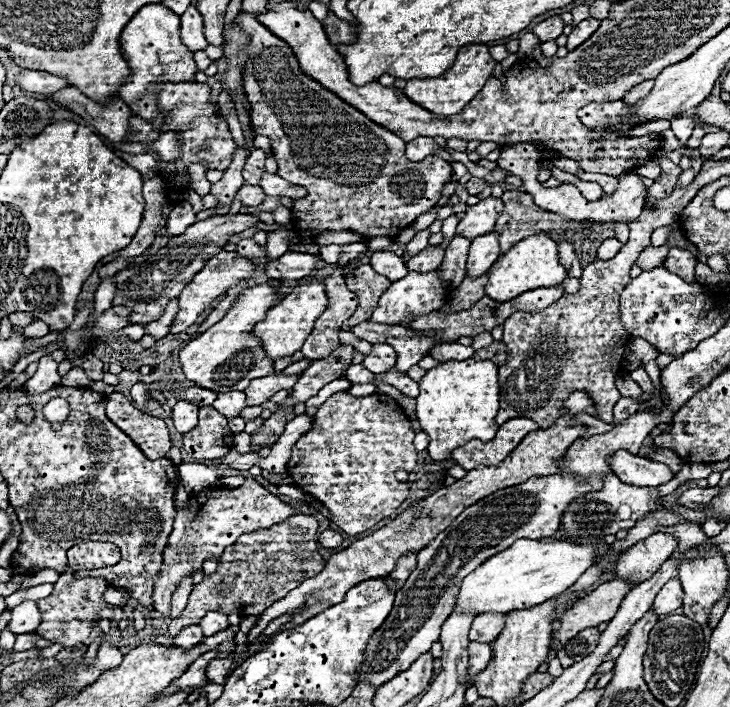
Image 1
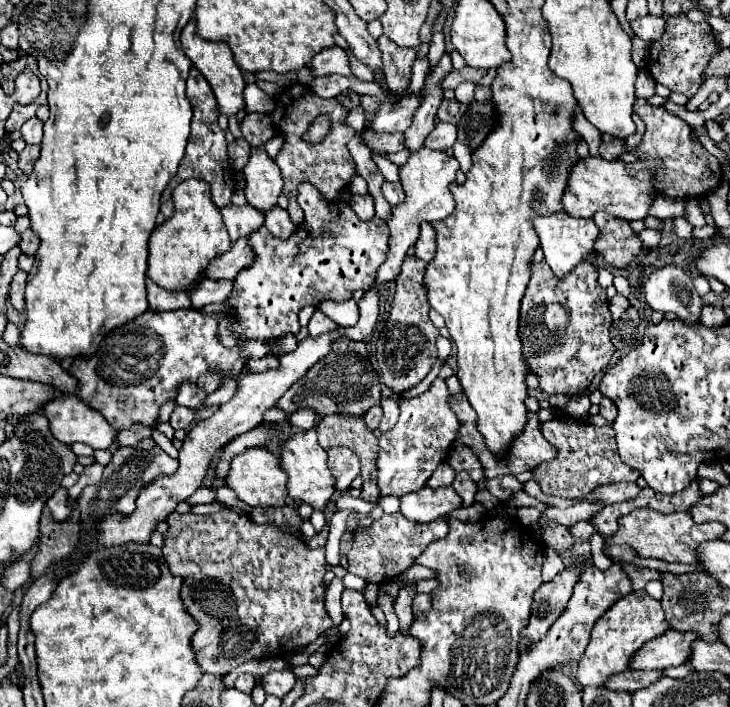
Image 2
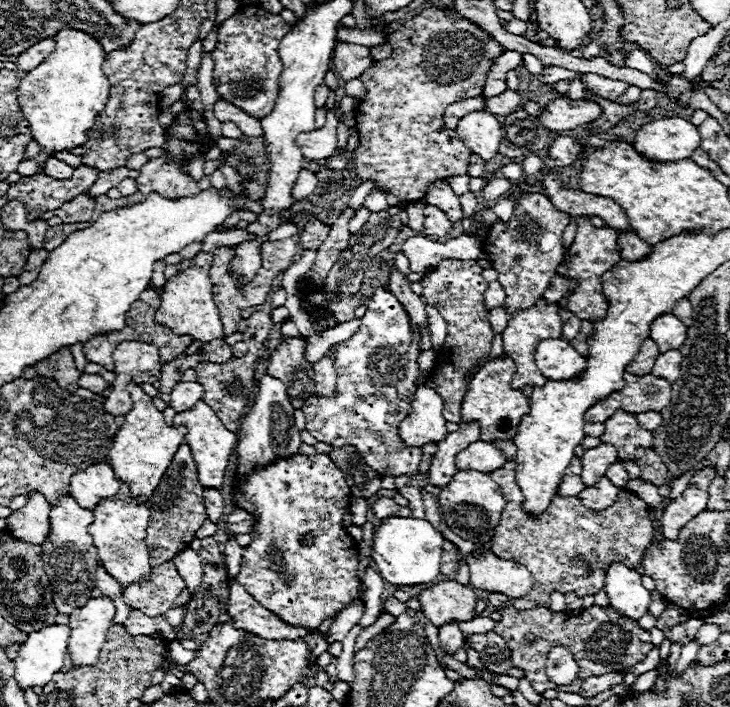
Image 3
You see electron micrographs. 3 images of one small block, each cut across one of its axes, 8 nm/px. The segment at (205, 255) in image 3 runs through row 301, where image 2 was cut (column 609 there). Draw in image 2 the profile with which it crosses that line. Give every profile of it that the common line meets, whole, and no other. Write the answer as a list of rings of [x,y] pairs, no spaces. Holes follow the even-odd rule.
[[[582,158],[570,172],[568,188],[564,192],[562,204],[566,214],[572,218],[590,218],[598,210],[606,210],[612,216],[626,218],[626,220],[644,220],[648,216],[648,210],[652,202],[658,196],[658,190],[654,186],[656,182],[656,170],[660,168],[660,162],[632,162],[626,164],[622,160],[604,160],[604,158]]]

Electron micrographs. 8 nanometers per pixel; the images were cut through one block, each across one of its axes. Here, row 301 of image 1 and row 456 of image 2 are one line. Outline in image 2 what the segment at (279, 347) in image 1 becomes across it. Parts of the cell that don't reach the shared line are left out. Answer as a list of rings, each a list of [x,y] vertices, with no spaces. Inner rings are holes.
[[[318,424],[310,428],[308,432],[296,432],[292,438],[288,438],[280,448],[280,462],[282,468],[288,474],[288,496],[298,498],[300,502],[310,504],[314,510],[326,510],[330,504],[334,492],[336,492],[336,480],[326,464],[326,452],[318,444]]]

